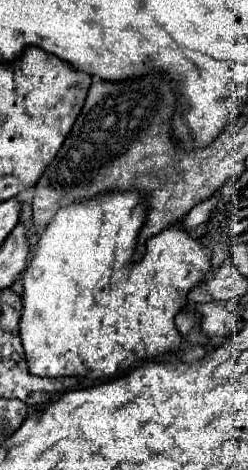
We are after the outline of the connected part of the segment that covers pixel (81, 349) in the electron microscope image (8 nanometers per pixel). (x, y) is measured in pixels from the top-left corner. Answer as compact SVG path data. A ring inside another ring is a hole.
M105 192L59 208L55 218L39 234L33 260L23 272L21 316L21 340L27 356L27 368L33 376L115 376L133 368L141 360L149 360L179 346L181 338L173 320L181 310L187 292L211 270L211 250L177 222L149 238L145 254L139 260L133 260L145 216L147 202L141 202L141 192Z

